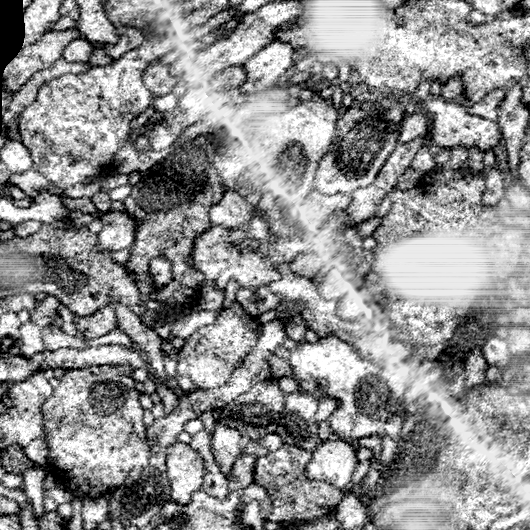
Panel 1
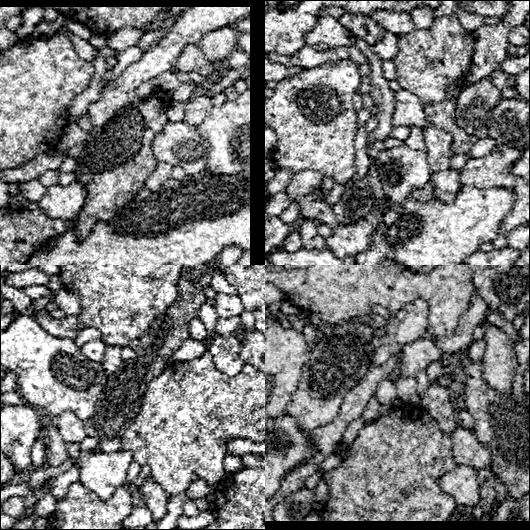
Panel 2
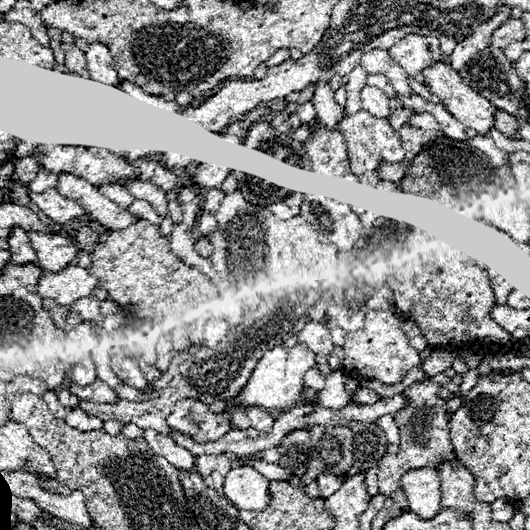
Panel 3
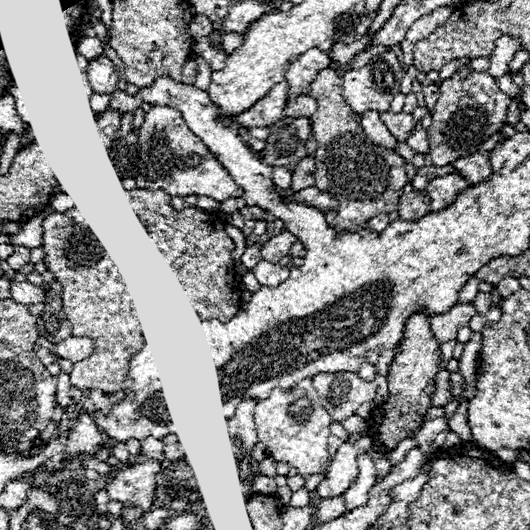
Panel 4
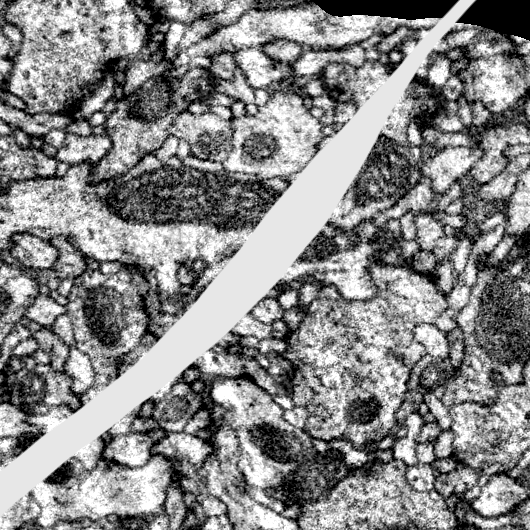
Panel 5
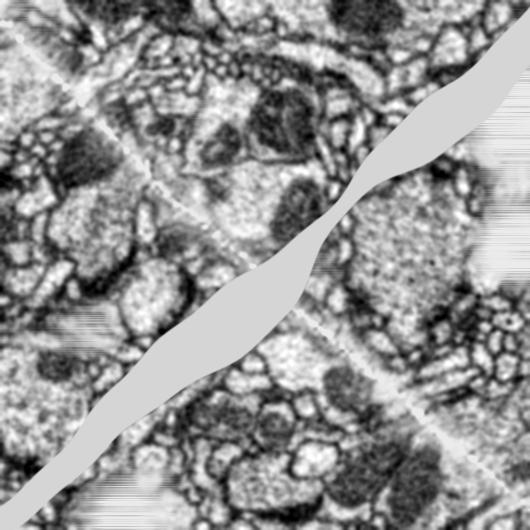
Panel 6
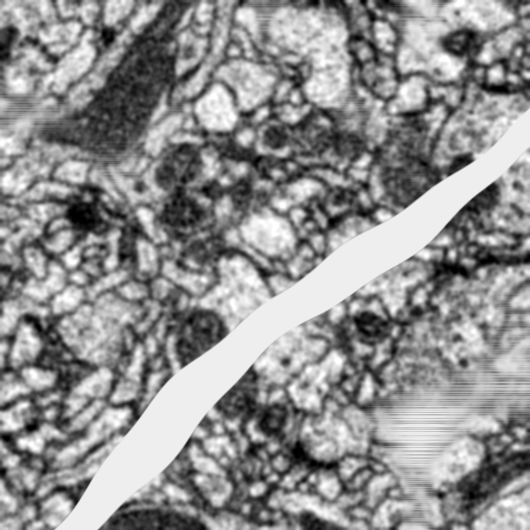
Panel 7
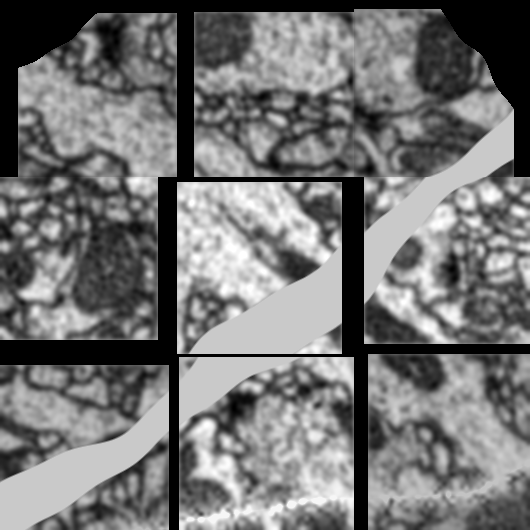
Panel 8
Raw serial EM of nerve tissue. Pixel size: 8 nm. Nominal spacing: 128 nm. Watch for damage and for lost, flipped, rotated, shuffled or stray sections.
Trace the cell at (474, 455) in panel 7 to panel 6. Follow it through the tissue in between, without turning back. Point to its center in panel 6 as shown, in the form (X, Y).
(118, 61)

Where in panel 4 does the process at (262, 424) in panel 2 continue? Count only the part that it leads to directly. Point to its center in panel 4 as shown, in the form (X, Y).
(26, 189)

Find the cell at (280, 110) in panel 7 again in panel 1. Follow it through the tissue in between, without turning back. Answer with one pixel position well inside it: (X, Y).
(242, 477)

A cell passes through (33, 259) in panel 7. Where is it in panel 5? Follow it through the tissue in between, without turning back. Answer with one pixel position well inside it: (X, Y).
(429, 433)

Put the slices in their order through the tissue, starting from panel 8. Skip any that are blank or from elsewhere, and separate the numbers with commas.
8, 4, 5, 2, 1, 6, 3, 7

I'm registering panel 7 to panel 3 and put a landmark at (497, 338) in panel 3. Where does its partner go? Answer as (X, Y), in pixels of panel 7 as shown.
(504, 277)

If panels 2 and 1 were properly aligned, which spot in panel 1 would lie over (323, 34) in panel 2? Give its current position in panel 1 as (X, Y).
(108, 324)

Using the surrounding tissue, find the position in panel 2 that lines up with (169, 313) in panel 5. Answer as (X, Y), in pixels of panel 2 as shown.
(499, 46)

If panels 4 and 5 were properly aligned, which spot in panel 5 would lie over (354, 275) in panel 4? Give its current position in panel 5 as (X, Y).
(154, 229)

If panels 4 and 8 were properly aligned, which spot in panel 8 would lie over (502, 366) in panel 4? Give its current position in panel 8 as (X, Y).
(265, 68)

